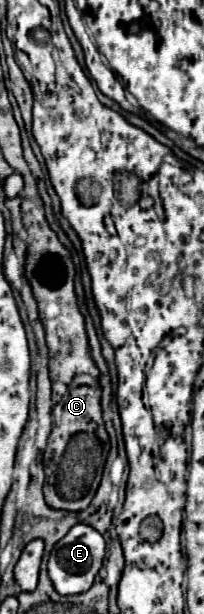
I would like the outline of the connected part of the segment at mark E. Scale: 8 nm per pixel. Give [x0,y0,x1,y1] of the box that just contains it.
[48,524,106,596]

